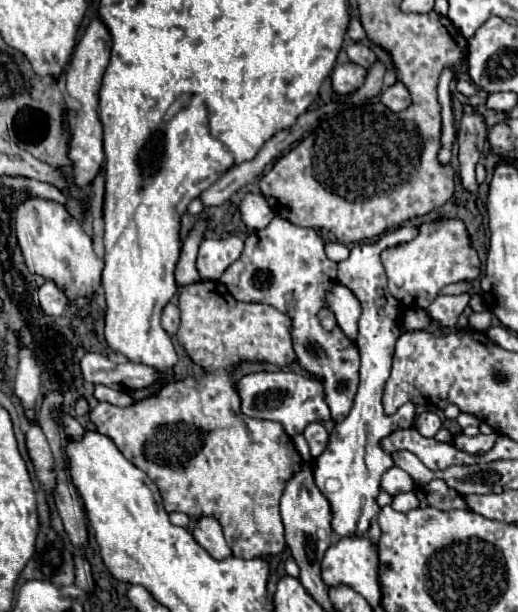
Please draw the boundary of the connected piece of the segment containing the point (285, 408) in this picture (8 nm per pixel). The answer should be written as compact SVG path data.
M256 372L242 376L236 384L236 390L240 396L242 414L258 420L280 422L288 436L302 434L310 422L330 420L330 410L324 402L322 384L318 378L306 378L292 372Z

